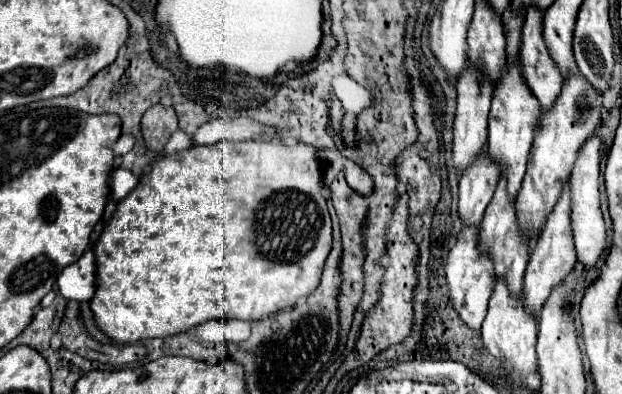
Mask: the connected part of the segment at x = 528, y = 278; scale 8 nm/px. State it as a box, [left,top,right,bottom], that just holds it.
[523,180,577,316]

